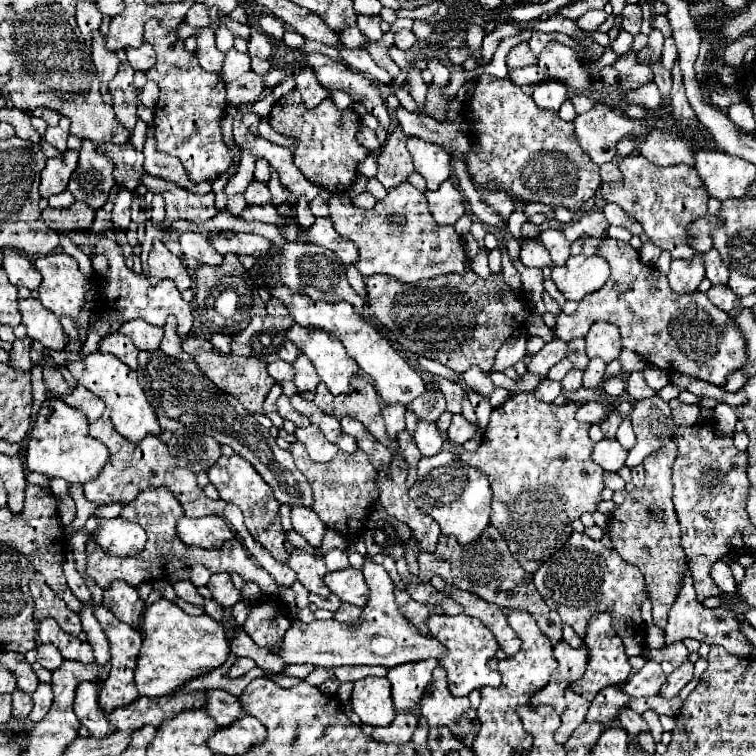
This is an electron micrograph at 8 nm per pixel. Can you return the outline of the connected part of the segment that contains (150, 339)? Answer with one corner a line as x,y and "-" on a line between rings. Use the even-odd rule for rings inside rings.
127,320
119,328
119,332
125,334
125,336
129,336
139,350
147,350
147,352
157,350
159,342
163,338
163,328
145,324
145,320

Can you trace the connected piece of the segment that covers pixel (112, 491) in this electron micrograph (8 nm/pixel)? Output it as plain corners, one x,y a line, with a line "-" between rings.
109,410
103,412
103,416
93,422
89,426
89,432
99,438
111,452
111,460
109,464
105,466
103,474
99,474
95,480
87,482
83,486
83,492
85,492
85,498
89,502
95,502
95,504
113,504
113,502
119,502
119,504
129,504
137,498
139,492
151,488
151,486
165,486
169,490
175,492
175,498
181,502
183,510
185,510
185,516
189,518
195,518
195,516
207,516
207,514
217,514
221,518
225,518
229,524
233,524
233,530
239,534
239,538
245,542
245,548
249,550
251,558
255,560
255,564
263,566
271,576
273,580
279,584
279,586
287,586
291,588
295,582
297,582
297,576
295,572
289,568
289,566
283,566
279,564
275,558
271,558
271,554
267,550
261,550
261,546
257,542
253,542
251,534
247,532
245,524
243,524
243,514
237,506
233,504
227,504
223,500
209,500
203,490
199,488
197,484
197,478
191,470
185,470
185,468
179,468
177,466
177,460
169,454
167,446
157,438
157,436
147,436
143,442
139,444
131,444
127,438
121,438
119,432
113,428
111,424
111,418
109,418

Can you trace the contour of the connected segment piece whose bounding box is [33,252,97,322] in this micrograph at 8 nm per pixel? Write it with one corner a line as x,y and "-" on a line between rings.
49,254
49,256
39,256
37,260
33,260
35,268
43,274
43,282
39,286
39,300
45,308
49,308
53,314
57,316
69,316
77,322
79,318
79,310
81,310
81,304
85,300
85,288
87,286
93,286
93,294
97,296
97,286
93,284
93,280
87,280
79,268
77,268
77,262
69,256
69,254

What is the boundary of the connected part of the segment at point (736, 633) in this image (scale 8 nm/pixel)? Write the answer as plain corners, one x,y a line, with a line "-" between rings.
689,572
685,574
681,592
679,592
673,608
669,610
669,618
667,618
667,626
665,626
665,644
681,642
685,638
695,638
695,640
705,642
705,644
725,646
725,650
733,656
751,656
751,652
753,652
749,640
745,638
745,634
741,630
741,620
735,616
735,612
731,612
725,606
721,606
717,610
709,610
697,600

